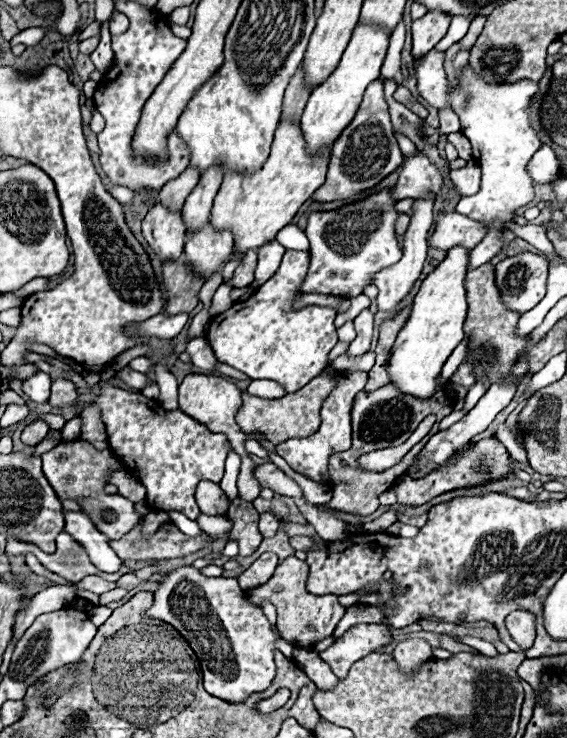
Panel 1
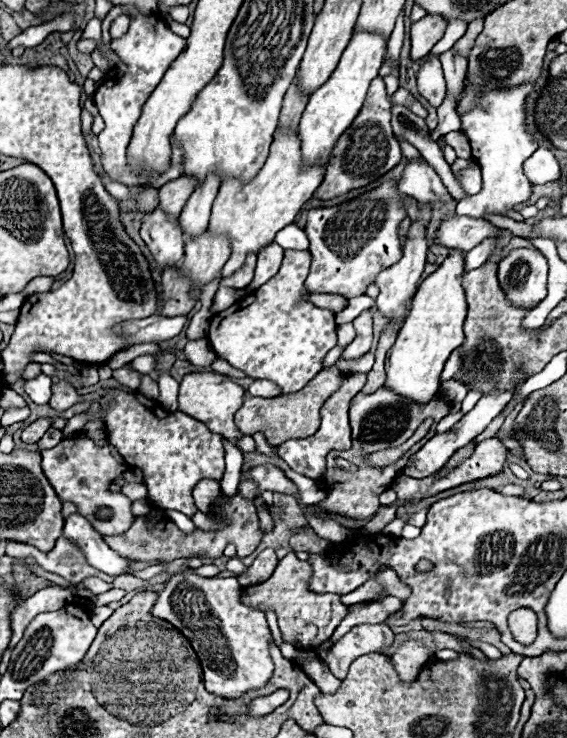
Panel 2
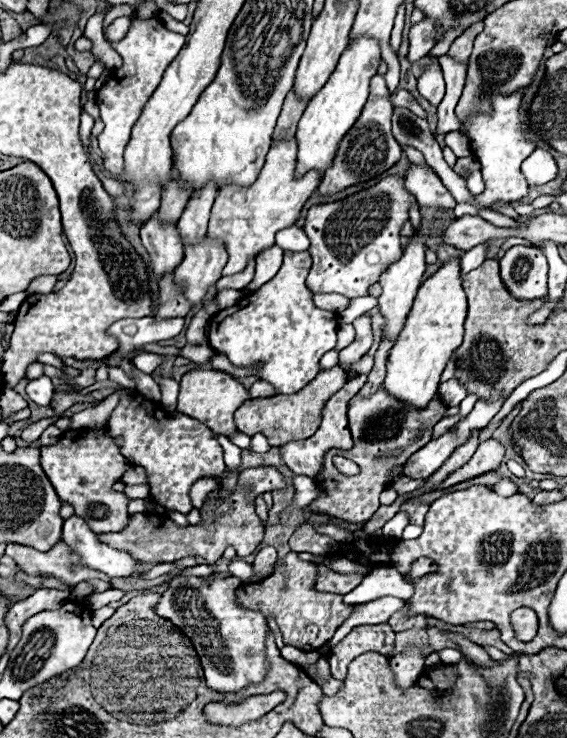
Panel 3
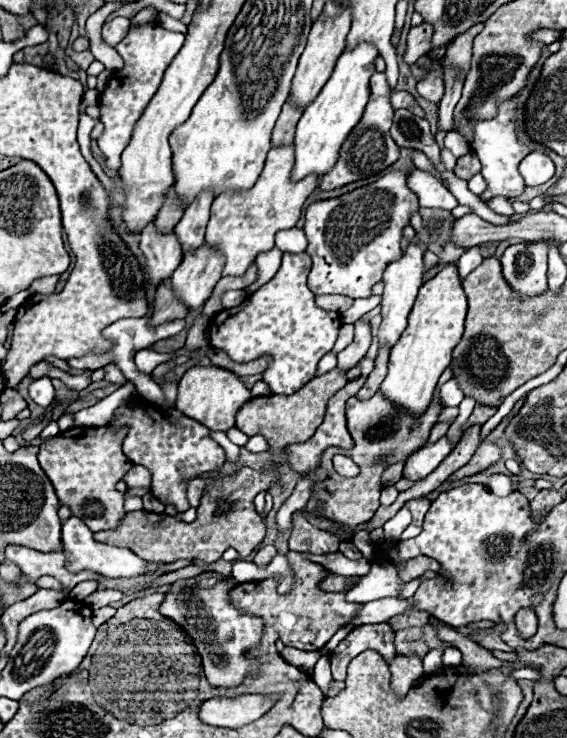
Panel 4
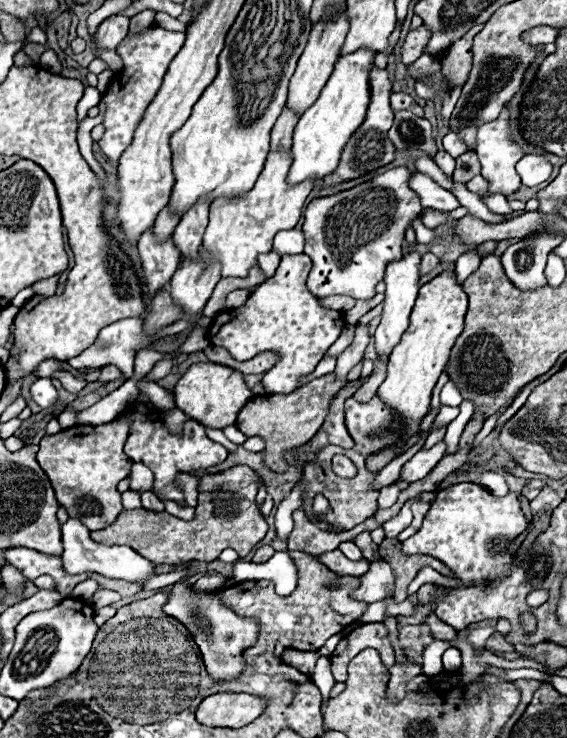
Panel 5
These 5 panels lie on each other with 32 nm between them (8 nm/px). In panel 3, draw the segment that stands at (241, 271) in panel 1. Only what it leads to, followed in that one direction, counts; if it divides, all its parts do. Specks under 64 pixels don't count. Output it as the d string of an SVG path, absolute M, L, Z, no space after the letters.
M250 260L250 266L248 266L242 274L220 278L220 280L216 282L216 294L218 294L220 290L224 290L224 288L236 288L236 290L242 290L242 288L246 288L252 280L254 280L254 260Z

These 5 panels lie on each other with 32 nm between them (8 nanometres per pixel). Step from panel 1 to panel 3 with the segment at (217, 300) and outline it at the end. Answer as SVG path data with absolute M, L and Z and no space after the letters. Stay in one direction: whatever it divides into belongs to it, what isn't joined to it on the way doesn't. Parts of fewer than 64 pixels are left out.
M222 290L222 294L218 294L220 310L230 308L230 306L236 306L242 298L244 298L244 292L242 290Z

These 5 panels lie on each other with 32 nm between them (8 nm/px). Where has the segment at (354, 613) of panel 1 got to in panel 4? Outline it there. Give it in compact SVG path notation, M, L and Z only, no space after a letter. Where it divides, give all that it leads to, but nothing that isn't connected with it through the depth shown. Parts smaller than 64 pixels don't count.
M396 597L382 598L382 600L376 600L376 602L368 602L368 604L364 604L364 610L360 610L360 614L358 614L358 618L354 622L348 622L344 626L344 630L338 630L336 638L344 640L346 634L352 630L352 626L388 622L396 614L408 614L410 608L412 608L410 600L398 600Z

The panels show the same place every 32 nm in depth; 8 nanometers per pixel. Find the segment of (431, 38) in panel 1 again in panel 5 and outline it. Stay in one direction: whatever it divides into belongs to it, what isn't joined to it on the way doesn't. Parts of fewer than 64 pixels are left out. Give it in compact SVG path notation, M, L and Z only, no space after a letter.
M420 26L420 28L408 32L408 36L406 36L404 44L402 44L402 54L400 54L400 60L402 60L406 66L420 58L426 42L430 40L428 36L430 36L430 30L426 30L426 26Z

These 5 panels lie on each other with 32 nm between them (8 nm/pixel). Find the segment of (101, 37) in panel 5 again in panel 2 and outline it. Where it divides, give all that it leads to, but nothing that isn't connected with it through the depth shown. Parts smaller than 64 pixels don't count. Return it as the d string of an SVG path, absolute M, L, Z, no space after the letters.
M118 16L118 18L116 18L112 24L110 24L110 38L114 40L114 38L124 36L124 34L128 32L128 26L130 26L128 16Z

